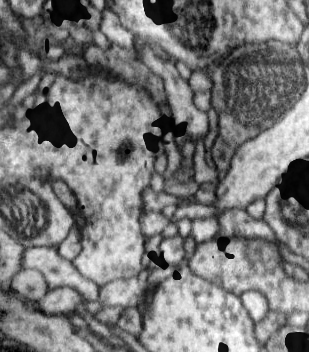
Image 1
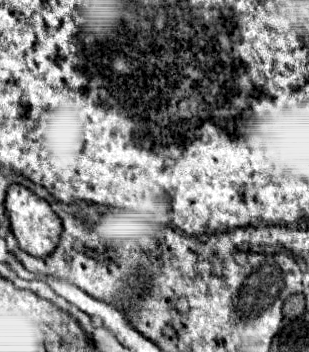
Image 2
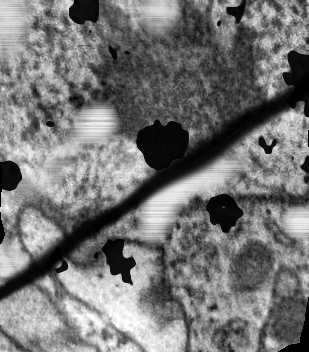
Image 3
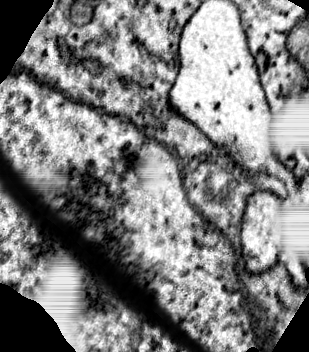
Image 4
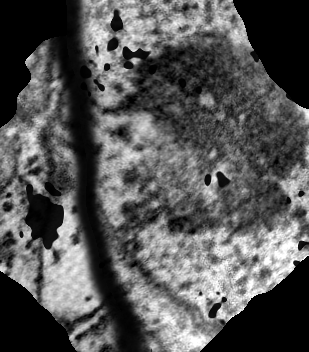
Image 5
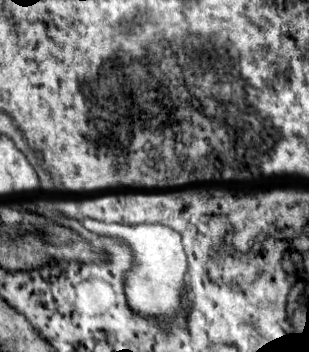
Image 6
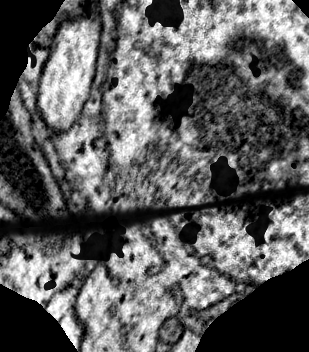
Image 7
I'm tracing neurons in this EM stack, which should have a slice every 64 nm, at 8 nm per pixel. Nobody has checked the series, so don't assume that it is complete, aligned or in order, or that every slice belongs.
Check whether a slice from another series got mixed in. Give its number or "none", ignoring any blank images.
1

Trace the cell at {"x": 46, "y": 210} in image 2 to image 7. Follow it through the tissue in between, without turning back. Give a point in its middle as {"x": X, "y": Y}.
{"x": 66, "y": 77}

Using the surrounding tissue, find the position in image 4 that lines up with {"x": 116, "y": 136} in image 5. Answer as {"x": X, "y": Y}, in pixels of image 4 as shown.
{"x": 160, "y": 230}

